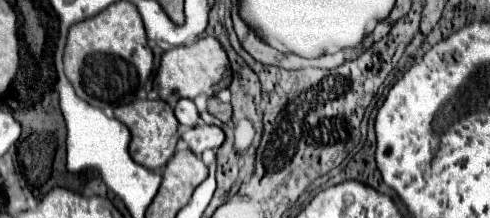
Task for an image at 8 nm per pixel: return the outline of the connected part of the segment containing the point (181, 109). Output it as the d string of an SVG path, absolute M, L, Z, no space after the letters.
M182 98L182 100L176 104L174 114L176 114L178 122L184 124L184 126L196 126L196 124L198 124L198 110L196 110L196 106L194 106L192 100Z

